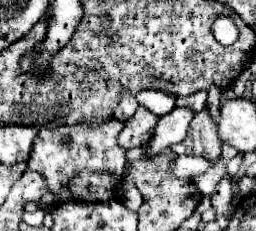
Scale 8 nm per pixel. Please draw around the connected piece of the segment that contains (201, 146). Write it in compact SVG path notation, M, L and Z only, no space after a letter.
M205 106L191 122L189 132L181 144L171 148L175 154L197 154L207 160L217 160L221 154L221 142L217 138L217 124Z

